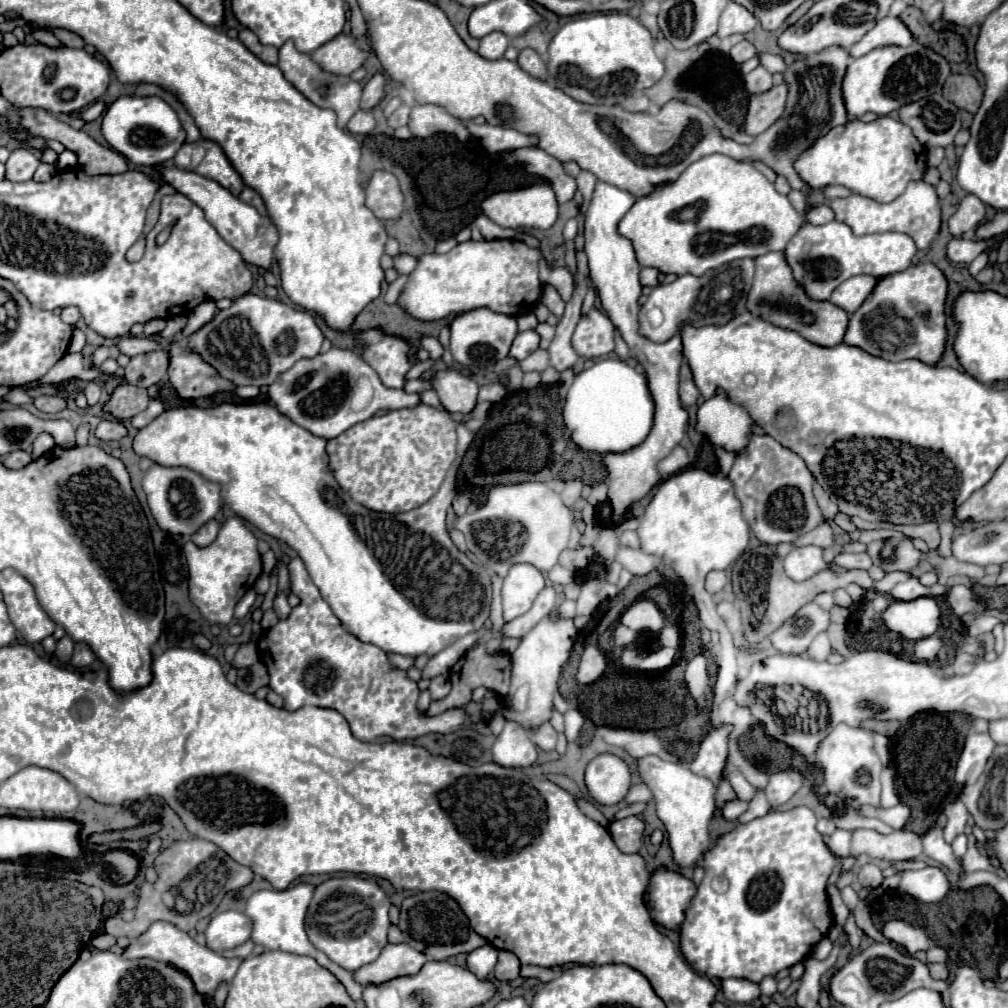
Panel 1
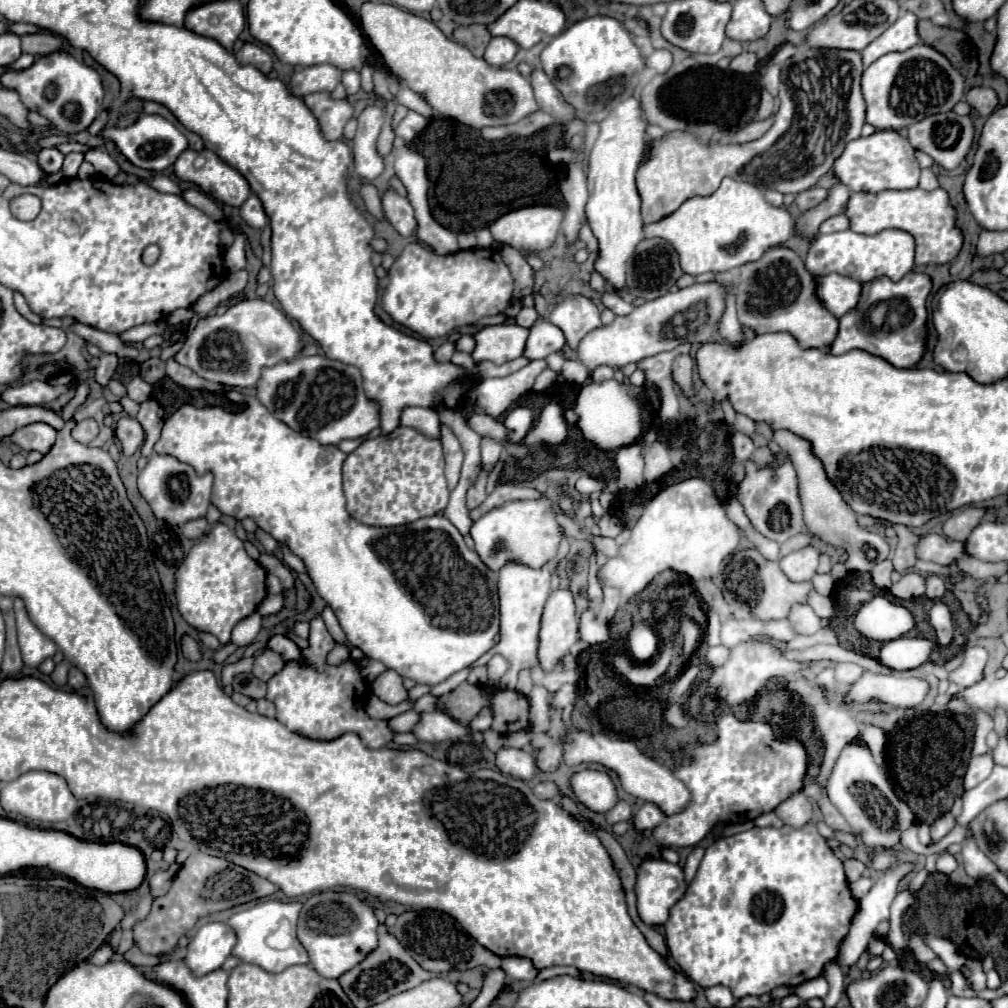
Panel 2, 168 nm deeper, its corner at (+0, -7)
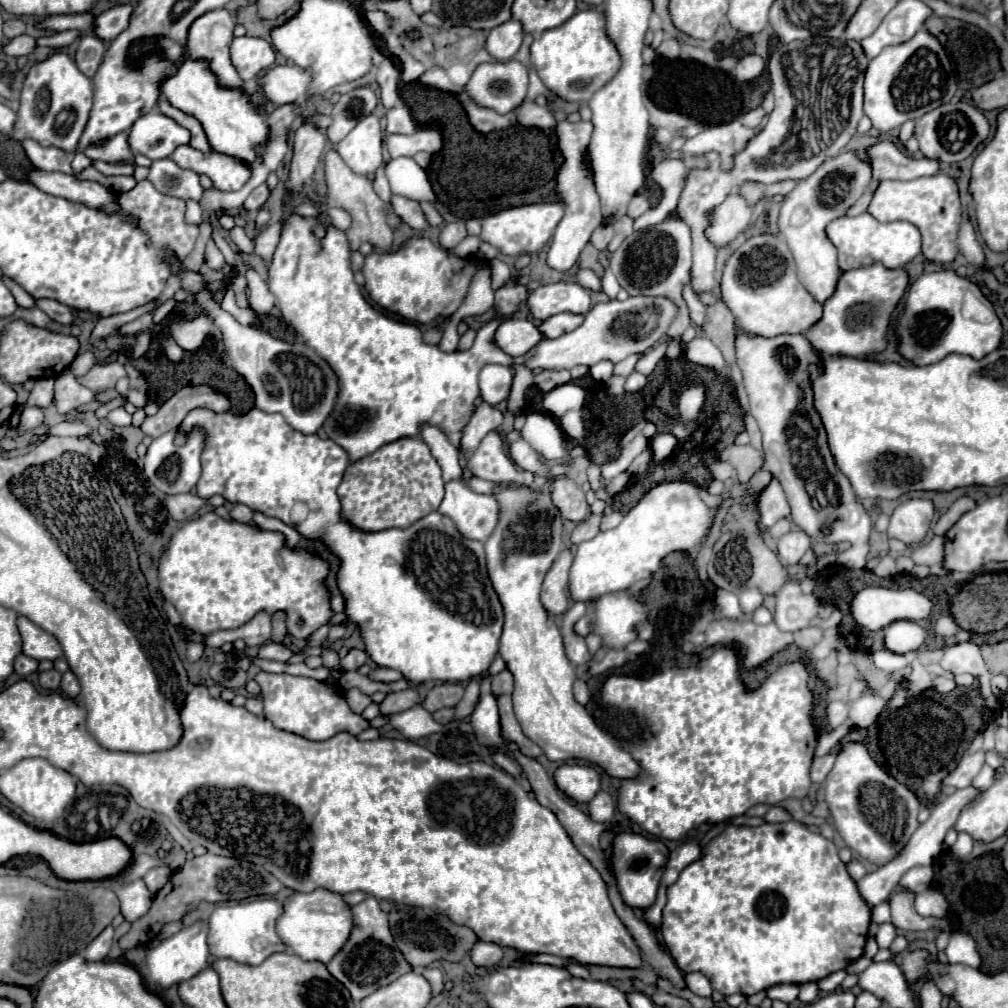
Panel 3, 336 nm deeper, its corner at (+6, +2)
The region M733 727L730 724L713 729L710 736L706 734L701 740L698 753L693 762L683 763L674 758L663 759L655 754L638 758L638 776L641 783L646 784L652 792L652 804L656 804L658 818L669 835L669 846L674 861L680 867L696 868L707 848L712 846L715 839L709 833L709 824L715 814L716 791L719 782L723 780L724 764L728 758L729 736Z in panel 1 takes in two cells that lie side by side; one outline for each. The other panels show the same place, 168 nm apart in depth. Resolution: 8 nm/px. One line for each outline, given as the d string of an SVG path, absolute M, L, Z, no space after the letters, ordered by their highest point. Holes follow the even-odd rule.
M730 724L711 730L710 733L713 734L704 736L694 761L689 762L689 768L694 774L708 778L717 787L723 780L724 764L729 753L729 736L732 731L733 727Z
M655 754L638 758L638 776L641 783L646 784L652 792L652 804L656 804L658 818L669 835L669 846L672 850L674 861L680 867L696 868L707 848L712 846L715 839L709 833L709 824L715 814L717 786L706 777L698 776L689 768L689 763L663 759Z

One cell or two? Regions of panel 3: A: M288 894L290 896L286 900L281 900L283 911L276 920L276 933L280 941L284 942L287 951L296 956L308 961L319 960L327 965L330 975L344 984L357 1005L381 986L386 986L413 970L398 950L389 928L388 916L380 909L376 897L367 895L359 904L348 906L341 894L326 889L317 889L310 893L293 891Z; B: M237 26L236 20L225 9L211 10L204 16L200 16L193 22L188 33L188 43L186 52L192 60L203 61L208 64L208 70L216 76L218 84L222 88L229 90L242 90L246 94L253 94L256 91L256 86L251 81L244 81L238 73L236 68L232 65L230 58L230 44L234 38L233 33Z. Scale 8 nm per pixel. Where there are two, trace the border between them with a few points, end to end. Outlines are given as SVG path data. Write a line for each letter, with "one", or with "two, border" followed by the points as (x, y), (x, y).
A: two, border (350, 906), (348, 911), (351, 914), (352, 925), (347, 940), (327, 964)
B: one

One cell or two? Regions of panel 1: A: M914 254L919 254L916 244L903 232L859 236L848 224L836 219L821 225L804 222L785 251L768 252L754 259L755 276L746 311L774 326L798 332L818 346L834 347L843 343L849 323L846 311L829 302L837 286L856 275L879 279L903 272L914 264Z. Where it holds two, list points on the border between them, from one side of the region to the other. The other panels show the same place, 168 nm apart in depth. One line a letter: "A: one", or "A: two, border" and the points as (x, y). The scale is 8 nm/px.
A: two, border (785, 251), (785, 260), (793, 273), (793, 277), (804, 291), (812, 299), (828, 300)

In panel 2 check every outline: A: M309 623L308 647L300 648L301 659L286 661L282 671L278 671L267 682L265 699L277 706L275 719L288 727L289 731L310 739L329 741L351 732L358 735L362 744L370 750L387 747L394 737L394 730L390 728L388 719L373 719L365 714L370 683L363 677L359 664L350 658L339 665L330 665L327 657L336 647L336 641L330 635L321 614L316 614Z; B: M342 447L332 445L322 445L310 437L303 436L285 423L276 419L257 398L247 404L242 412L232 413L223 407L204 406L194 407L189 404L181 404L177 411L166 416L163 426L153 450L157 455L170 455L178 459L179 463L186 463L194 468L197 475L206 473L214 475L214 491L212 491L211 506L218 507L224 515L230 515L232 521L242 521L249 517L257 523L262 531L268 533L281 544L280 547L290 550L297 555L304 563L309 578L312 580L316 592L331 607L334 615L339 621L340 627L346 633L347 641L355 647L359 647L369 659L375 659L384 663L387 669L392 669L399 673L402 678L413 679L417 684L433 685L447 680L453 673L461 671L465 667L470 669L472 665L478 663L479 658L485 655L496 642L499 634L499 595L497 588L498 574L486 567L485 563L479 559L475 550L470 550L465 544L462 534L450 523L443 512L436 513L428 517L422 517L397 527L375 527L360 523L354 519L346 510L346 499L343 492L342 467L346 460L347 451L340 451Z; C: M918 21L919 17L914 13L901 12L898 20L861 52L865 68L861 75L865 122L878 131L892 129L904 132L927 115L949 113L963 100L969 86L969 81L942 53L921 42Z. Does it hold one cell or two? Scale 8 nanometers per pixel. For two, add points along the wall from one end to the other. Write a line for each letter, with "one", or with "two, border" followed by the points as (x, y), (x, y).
A: one
B: one
C: two, border (921, 42), (914, 44), (906, 50), (886, 52), (864, 67)

